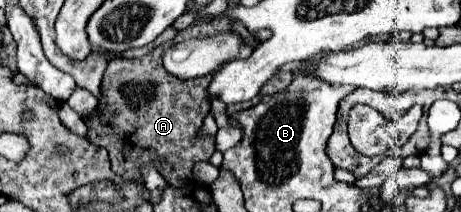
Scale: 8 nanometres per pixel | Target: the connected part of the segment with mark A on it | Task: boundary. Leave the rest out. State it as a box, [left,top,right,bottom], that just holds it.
[87,16,231,186]

